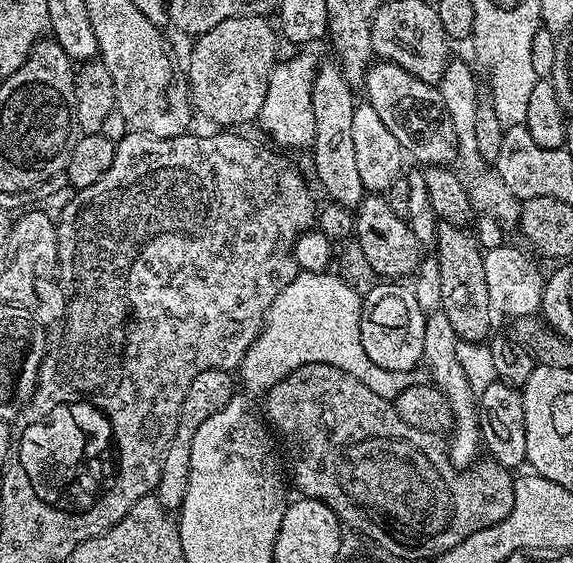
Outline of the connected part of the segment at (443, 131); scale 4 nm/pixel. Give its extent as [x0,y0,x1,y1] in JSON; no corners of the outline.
[364,60,458,166]

